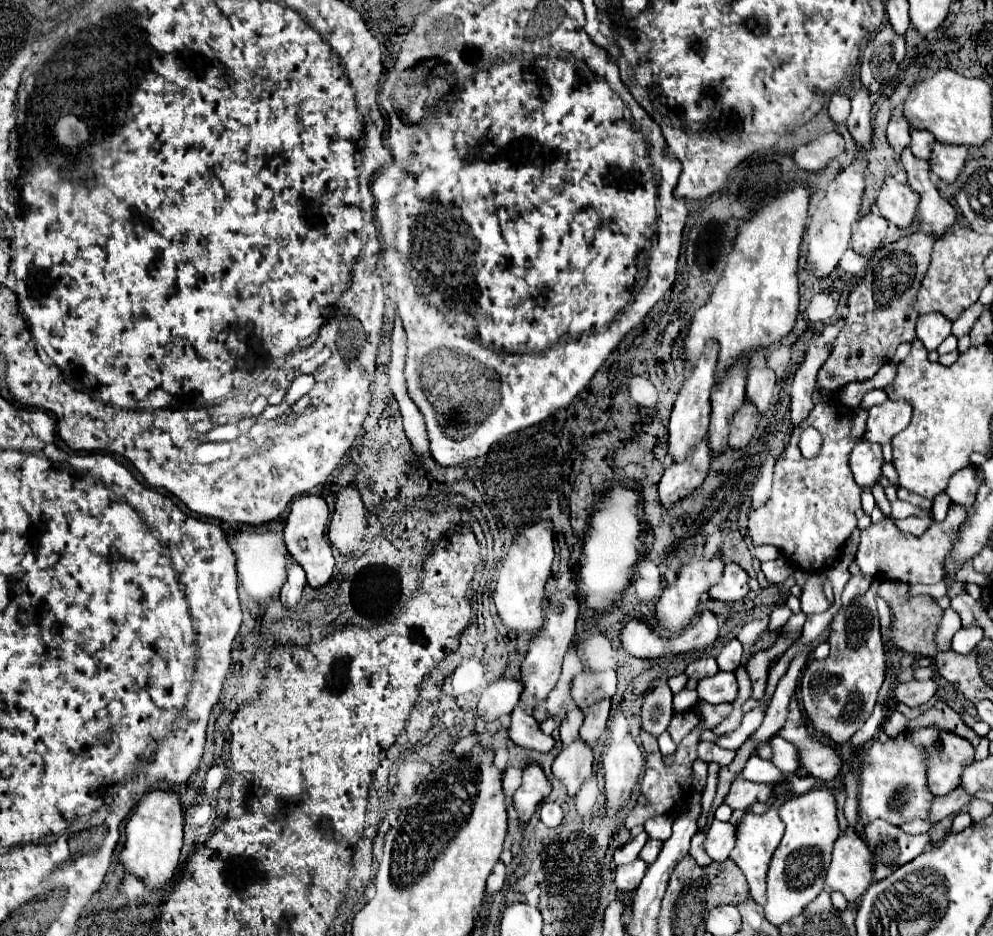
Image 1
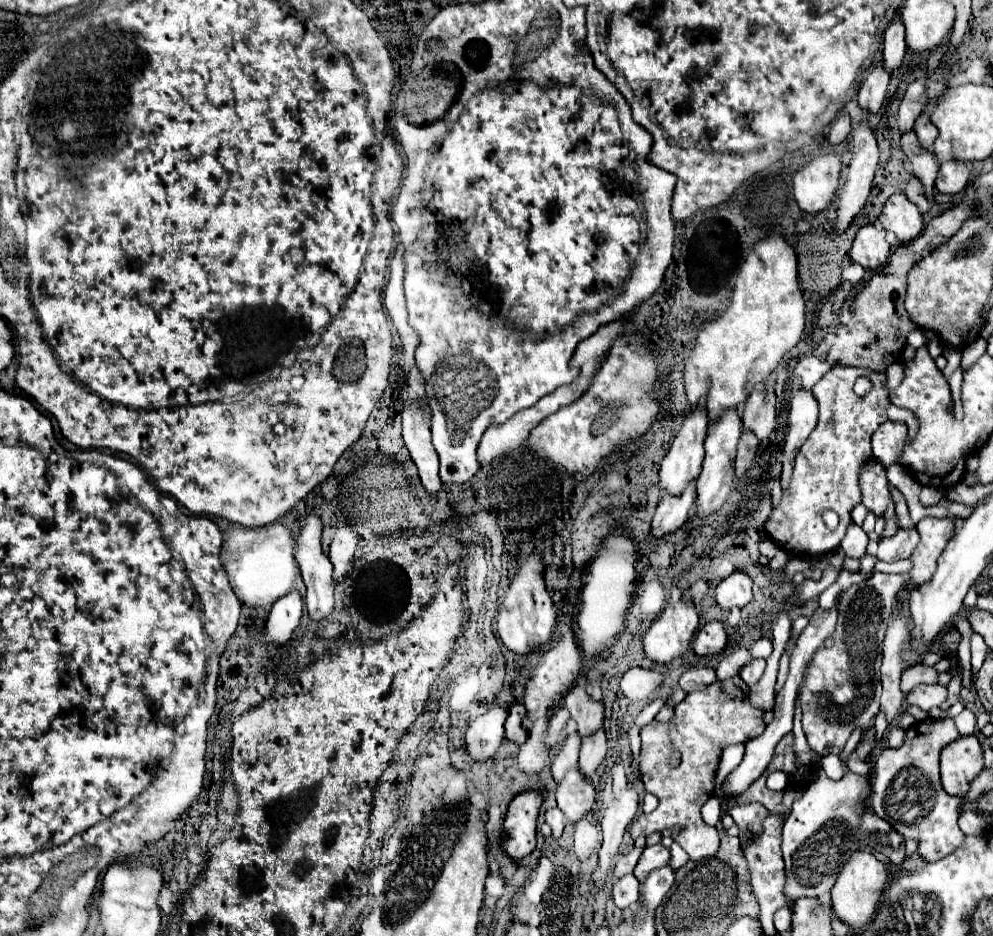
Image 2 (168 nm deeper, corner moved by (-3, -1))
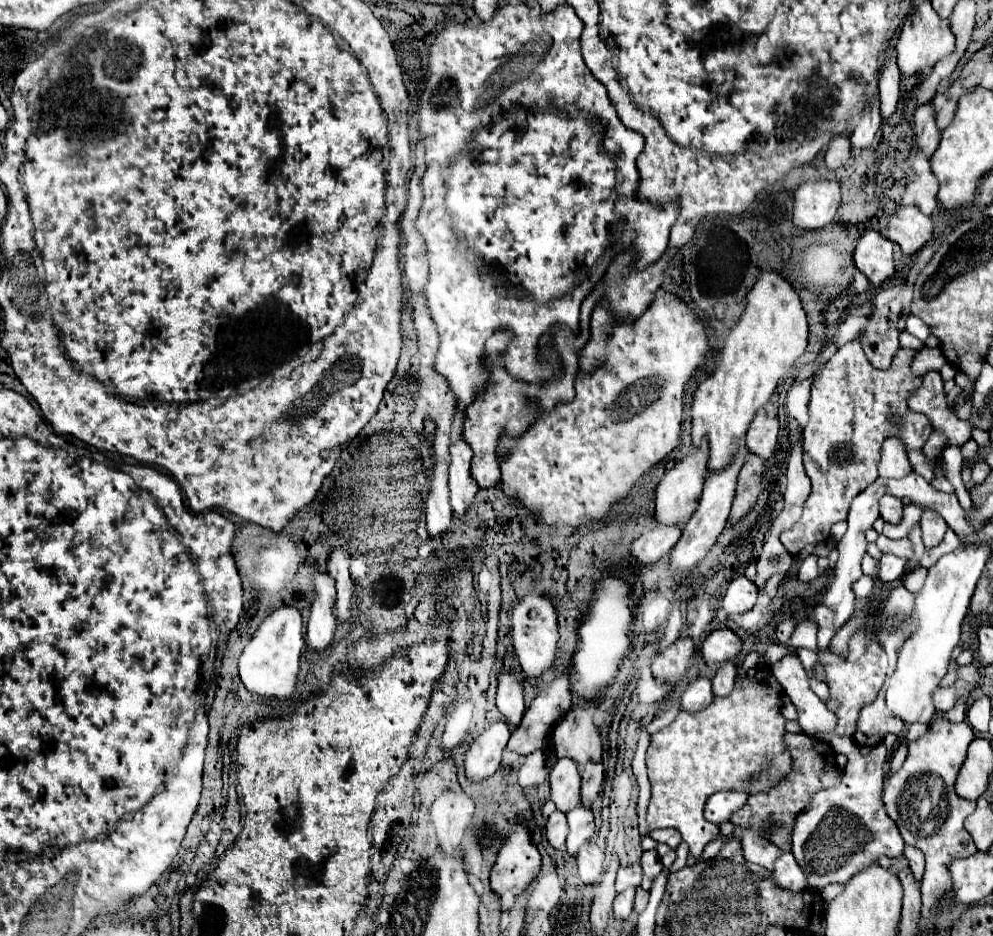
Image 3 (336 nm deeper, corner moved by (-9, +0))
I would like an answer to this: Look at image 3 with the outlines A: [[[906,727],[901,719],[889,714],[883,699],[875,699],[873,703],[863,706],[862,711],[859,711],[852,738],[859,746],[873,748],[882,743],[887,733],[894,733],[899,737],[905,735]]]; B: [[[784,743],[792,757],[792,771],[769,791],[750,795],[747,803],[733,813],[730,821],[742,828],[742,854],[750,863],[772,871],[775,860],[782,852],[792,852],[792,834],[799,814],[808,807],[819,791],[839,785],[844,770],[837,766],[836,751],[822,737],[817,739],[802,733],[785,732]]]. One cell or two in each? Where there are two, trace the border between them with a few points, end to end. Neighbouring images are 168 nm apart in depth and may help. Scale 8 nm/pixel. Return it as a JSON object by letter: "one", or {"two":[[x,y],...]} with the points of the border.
{"A":"one","B":{"two":[[742,828],[745,827],[757,831],[772,842],[781,852]]}}

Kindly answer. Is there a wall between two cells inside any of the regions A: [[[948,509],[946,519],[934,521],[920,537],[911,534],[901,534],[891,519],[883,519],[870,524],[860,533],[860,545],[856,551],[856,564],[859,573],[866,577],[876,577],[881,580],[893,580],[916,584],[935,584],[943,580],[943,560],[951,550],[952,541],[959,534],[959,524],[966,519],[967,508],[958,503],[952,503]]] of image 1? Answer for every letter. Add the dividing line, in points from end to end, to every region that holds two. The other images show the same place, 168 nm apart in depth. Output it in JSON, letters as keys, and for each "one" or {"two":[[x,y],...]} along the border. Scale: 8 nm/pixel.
{"A":"one"}

